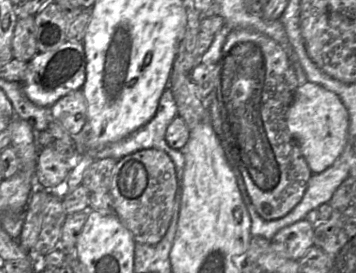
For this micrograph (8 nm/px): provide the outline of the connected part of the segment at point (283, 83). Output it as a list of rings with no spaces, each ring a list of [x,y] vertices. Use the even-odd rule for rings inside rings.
[[[245,28],[230,30],[216,65],[213,95],[219,105],[221,118],[219,140],[226,158],[232,168],[238,168],[240,171],[257,213],[265,220],[284,217],[300,202],[313,174],[286,123],[287,111],[299,85],[295,71],[287,54],[275,40]]]

